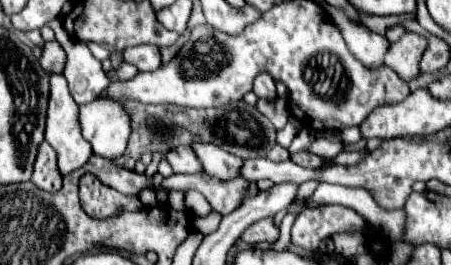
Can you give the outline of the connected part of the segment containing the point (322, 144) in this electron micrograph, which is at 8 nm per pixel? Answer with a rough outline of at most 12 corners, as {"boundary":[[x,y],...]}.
{"boundary":[[316,132],[308,150],[334,158],[346,148],[344,142],[326,140]]}

